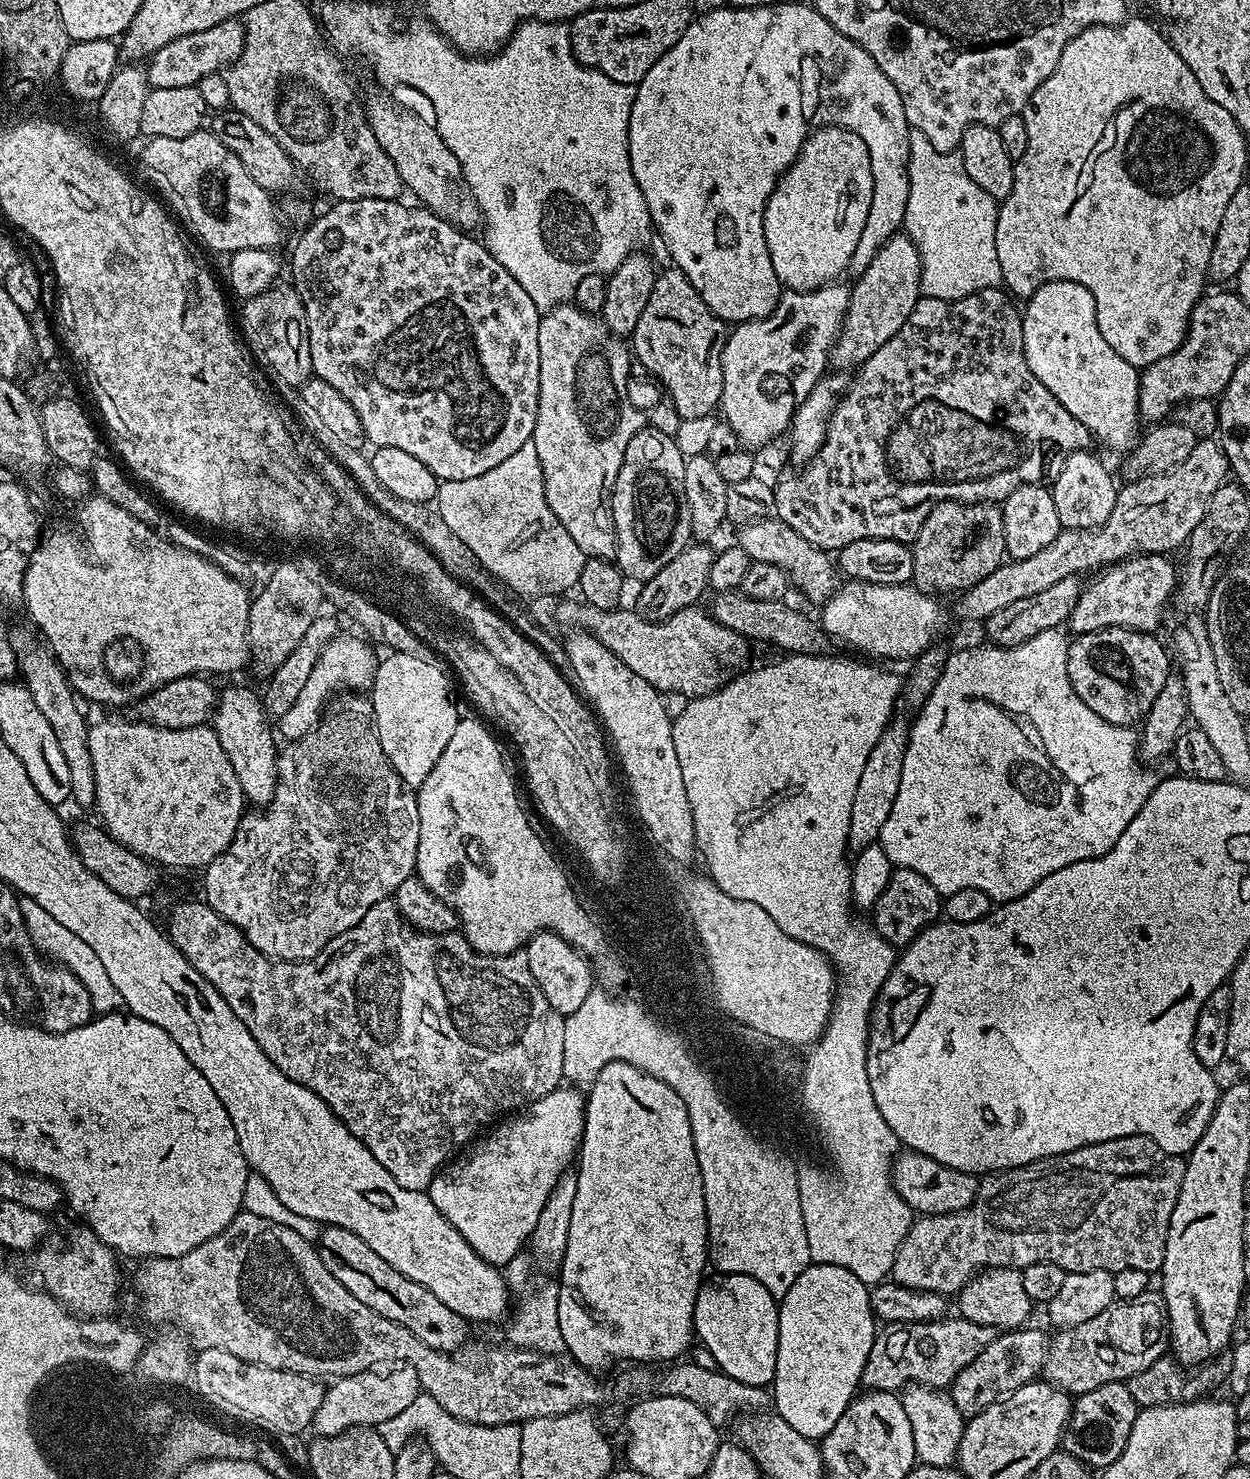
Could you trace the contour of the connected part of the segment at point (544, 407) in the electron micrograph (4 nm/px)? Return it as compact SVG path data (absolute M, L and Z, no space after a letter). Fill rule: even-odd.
M569 302L559 304L557 308L550 312L543 313L538 326L538 378L540 379L540 393L538 394L538 418L532 431L531 443L534 450L538 450L538 462L542 466L544 475L544 485L546 486L546 500L550 510L554 510L554 518L566 526L566 534L574 538L574 543L578 545L578 550L584 552L585 557L597 556L603 560L612 560L616 555L616 531L614 530L614 518L612 517L612 502L610 493L614 482L618 478L618 470L622 466L622 458L626 454L626 446L634 434L638 434L642 427L642 412L636 409L636 404L632 401L632 396L628 393L628 379L632 376L632 364L634 368L634 357L629 345L621 337L614 335L603 319L597 318L593 313L583 312L576 307L575 303Z

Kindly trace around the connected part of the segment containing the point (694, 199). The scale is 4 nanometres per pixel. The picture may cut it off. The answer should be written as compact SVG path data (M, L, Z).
M774 2L765 8L733 8L725 6L697 15L693 19L690 27L682 34L682 38L678 38L678 42L674 42L674 46L670 46L670 50L666 50L666 54L662 54L662 58L658 58L658 62L654 62L654 66L650 66L650 74L646 74L646 78L642 78L640 83L635 85L636 97L634 98L634 106L630 110L630 130L628 131L628 149L630 150L630 166L634 178L638 182L638 186L642 190L642 198L646 198L646 206L648 213L652 219L652 227L658 233L658 240L668 247L668 252L672 255L671 263L683 272L687 280L694 286L694 290L702 298L702 302L706 302L709 310L716 315L719 320L727 322L729 325L745 324L748 320L760 320L764 316L769 316L782 295L782 285L779 278L774 274L774 266L770 262L770 250L766 250L766 234L764 233L764 211L766 210L766 202L770 198L772 191L776 189L776 182L783 176L785 170L796 160L800 148L804 145L805 138L818 128L845 128L854 134L858 134L858 138L862 138L862 142L866 142L866 150L870 150L870 170L874 174L874 194L872 195L872 205L870 206L870 214L866 218L866 226L862 230L862 238L858 238L858 250L854 250L852 255L852 264L857 273L865 272L870 266L870 262L874 262L874 254L878 254L878 250L891 236L897 235L904 227L904 215L906 214L906 202L910 194L910 182L908 181L908 159L910 158L910 138L908 119L906 118L906 110L902 110L902 98L898 98L898 90L894 90L894 82L890 82L890 78L886 78L886 74L882 74L882 70L878 66L878 62L874 62L874 58L870 58L870 54L866 54L866 50L862 50L862 46L855 44L850 38L846 38L846 34L842 34L838 30L834 30L834 26L830 26L830 22L826 22L826 18L822 18L822 14L816 11L815 7L804 4L780 4Z

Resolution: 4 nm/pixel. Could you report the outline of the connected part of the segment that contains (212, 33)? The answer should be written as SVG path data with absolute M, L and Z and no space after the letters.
M239 19L218 23L201 33L175 38L169 45L154 53L146 64L149 89L167 90L173 86L197 87L202 78L220 72L237 60L244 49L244 25Z

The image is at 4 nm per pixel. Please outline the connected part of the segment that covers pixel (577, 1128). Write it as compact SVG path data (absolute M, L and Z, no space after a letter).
M579 1087L555 1088L550 1094L527 1105L522 1114L512 1114L501 1119L491 1129L493 1132L489 1136L481 1135L467 1151L445 1164L430 1182L426 1194L434 1206L438 1206L441 1214L453 1224L458 1234L462 1234L462 1238L466 1238L466 1242L470 1242L472 1249L487 1264L508 1264L510 1258L519 1254L531 1241L532 1231L538 1223L538 1214L542 1214L542 1206L546 1206L550 1190L556 1185L561 1173L567 1171L567 1163L577 1159L580 1139L584 1133L585 1105L585 1093Z

